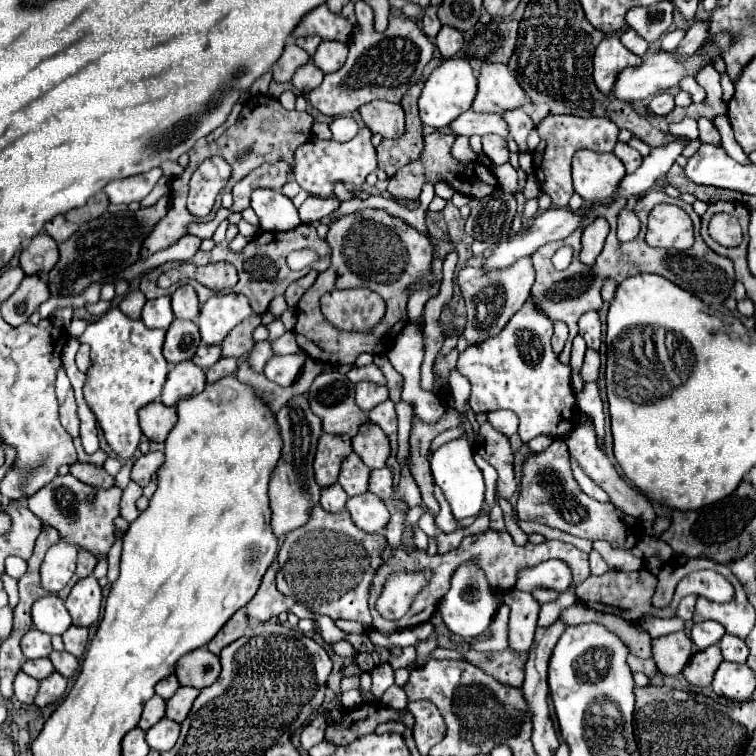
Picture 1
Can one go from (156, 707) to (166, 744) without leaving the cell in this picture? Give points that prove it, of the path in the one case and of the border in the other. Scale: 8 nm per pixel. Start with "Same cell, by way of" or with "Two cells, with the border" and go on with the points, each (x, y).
Two cells, with the border (147, 732), (148, 729), (150, 729), (150, 727), (153, 727), (156, 723), (158, 723), (158, 721), (160, 721), (160, 719), (163, 719), (165, 716)

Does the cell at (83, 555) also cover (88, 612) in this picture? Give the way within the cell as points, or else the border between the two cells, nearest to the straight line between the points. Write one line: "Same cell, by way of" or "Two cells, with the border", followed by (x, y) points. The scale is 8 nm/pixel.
Two cells, with the border (78, 581), (80, 581), (80, 579), (85, 579), (86, 577), (89, 577), (91, 574), (93, 574)

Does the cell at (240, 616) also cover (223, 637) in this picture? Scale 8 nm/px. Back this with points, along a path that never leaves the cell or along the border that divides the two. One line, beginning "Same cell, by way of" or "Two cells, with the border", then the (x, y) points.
Same cell, by way of (237, 631)

